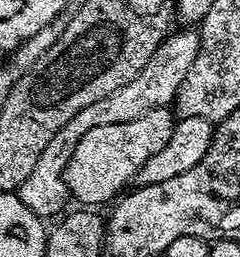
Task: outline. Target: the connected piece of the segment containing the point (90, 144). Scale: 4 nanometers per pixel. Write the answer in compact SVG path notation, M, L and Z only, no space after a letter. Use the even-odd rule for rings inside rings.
M165 107L148 110L148 114L140 114L140 118L132 118L128 122L92 126L92 130L88 130L84 138L76 142L66 163L66 185L71 197L75 201L78 199L82 206L98 206L94 204L102 204L110 199L113 201L127 187L125 184L137 177L144 162L148 162L156 150L170 141L175 123L175 115Z

